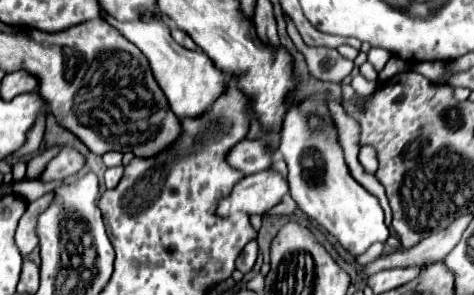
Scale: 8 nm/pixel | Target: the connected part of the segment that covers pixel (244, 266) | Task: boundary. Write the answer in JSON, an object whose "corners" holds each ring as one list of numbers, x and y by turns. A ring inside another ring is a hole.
{"corners":[[250,240,250,242,244,246,244,250,242,250,242,254,240,254,238,262,236,262,236,268,238,268,242,274,250,272,252,266,254,266,254,262,256,262,256,258,258,258,258,242,256,242,256,240]]}

